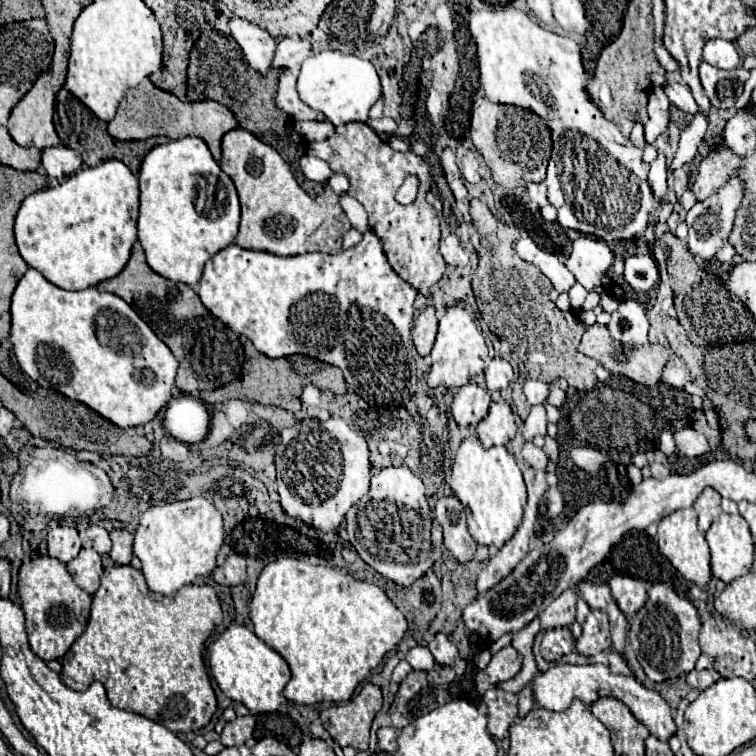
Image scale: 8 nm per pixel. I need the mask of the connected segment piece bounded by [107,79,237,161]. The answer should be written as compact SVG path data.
M149 79L141 81L135 89L129 89L123 97L115 119L107 125L107 133L121 141L135 141L135 139L149 139L155 135L165 135L169 139L183 139L187 135L201 137L215 161L221 159L221 137L235 129L237 121L225 105L219 105L217 101L179 101L173 93L167 93L159 87L155 87Z

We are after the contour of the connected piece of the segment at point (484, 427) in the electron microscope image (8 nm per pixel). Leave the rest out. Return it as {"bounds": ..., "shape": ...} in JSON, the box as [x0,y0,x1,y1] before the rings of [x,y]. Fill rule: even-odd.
{"bounds":[477,401,517,447],"shape":[[[507,401],[491,403],[489,415],[477,425],[477,437],[481,439],[483,447],[505,445],[515,437],[515,433],[517,433],[517,423],[511,405]]]}

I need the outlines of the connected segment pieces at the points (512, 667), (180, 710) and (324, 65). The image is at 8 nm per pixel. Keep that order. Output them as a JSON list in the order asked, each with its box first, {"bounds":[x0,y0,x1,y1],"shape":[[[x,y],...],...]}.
[{"bounds":[485,645,521,685],"shape":[[[511,645],[503,647],[501,651],[497,651],[493,655],[491,663],[485,669],[485,673],[489,675],[493,685],[513,679],[519,671],[521,671],[521,657],[519,657],[519,653]]]},{"bounds":[61,565,223,733],"shape":[[[113,565],[113,567],[107,567],[103,577],[101,577],[101,587],[99,591],[93,595],[93,607],[91,607],[91,617],[89,617],[89,625],[85,629],[85,633],[73,643],[71,651],[63,657],[63,673],[61,673],[61,679],[67,687],[75,689],[75,691],[85,691],[93,681],[101,681],[107,691],[109,691],[109,701],[113,707],[119,707],[119,709],[125,709],[125,711],[133,711],[133,713],[139,713],[139,715],[145,715],[147,719],[153,719],[161,725],[165,725],[167,729],[171,729],[173,733],[189,733],[189,731],[199,731],[203,727],[209,725],[213,713],[217,711],[217,699],[215,699],[215,691],[213,691],[213,685],[211,685],[211,679],[207,675],[207,669],[205,669],[205,643],[207,639],[213,635],[215,627],[221,625],[223,621],[223,611],[221,611],[221,603],[219,603],[219,597],[215,593],[213,587],[209,585],[187,585],[183,587],[175,597],[165,597],[165,595],[159,595],[159,593],[153,593],[147,583],[145,583],[145,577],[141,571],[133,569],[131,565]]]},{"bounds":[297,51,381,125],"shape":[[[323,51],[303,61],[297,79],[297,93],[303,103],[323,113],[333,125],[343,125],[351,121],[367,121],[369,109],[381,97],[381,83],[371,61],[341,51]]]}]

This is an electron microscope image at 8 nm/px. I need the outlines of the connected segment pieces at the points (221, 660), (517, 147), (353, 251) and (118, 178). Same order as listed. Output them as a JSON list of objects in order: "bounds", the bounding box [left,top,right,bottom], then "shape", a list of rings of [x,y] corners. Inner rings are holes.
[{"bounds":[209,625,291,713],"shape":[[[233,625],[209,643],[209,665],[221,691],[233,701],[243,703],[251,713],[275,713],[287,701],[283,697],[287,681],[291,681],[287,661],[245,625]]]},{"bounds":[471,89,553,187],"shape":[[[479,89],[473,103],[471,141],[489,165],[495,183],[505,187],[517,187],[529,181],[539,183],[545,179],[553,141],[547,123],[537,113],[531,113],[529,109],[515,105],[491,103],[485,97],[485,91]]]},{"bounds":[197,231,417,407],"shape":[[[367,231],[361,243],[337,255],[303,253],[279,257],[267,251],[241,249],[231,243],[205,263],[197,295],[217,319],[237,335],[245,335],[263,355],[287,357],[301,353],[339,367],[351,391],[371,407],[401,407],[417,389],[415,361],[411,355],[411,321],[417,289],[393,271],[373,231]]]},{"bounds":[15,159,139,291],"shape":[[[107,159],[95,167],[83,167],[71,175],[65,183],[49,189],[41,189],[21,203],[15,219],[15,241],[21,257],[29,267],[37,269],[47,281],[61,289],[79,291],[95,287],[97,283],[121,273],[129,261],[131,247],[137,239],[137,217],[139,217],[139,187],[135,175],[125,163]]]}]

